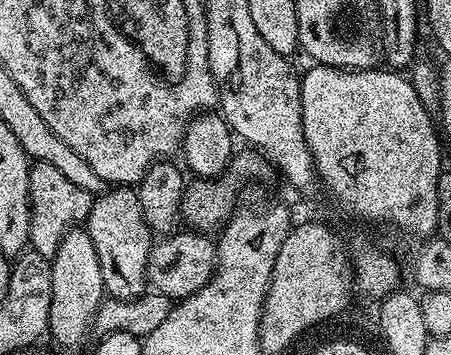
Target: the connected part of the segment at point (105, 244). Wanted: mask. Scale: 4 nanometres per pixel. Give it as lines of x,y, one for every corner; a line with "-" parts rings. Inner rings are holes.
111,187
92,200
85,222
89,239
97,247
97,263
101,267
104,290
112,298
131,301
143,296
148,288
147,260
151,254
153,234
141,215
138,192
131,187

